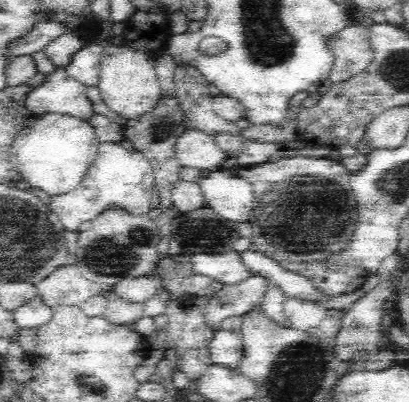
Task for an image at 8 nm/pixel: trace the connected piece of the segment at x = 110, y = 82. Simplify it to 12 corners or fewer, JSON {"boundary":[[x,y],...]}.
{"boundary":[[106,43],[96,86],[128,120],[155,107],[152,59]]}

